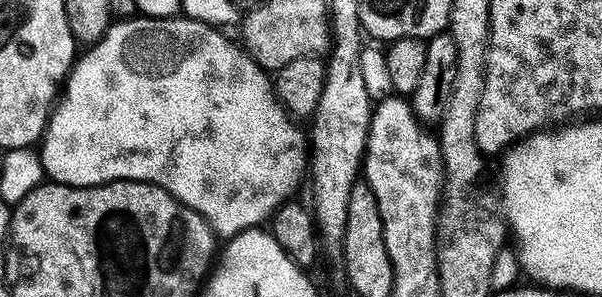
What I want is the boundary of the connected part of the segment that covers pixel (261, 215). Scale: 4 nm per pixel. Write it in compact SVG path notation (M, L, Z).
M135 16L115 21L106 37L95 42L85 51L86 55L75 61L70 77L64 83L64 93L54 107L54 113L46 126L40 142L42 169L47 179L63 182L65 186L101 186L103 182L129 180L152 182L162 186L171 196L179 198L188 208L200 212L204 220L214 229L215 235L229 240L236 234L252 230L269 223L276 211L295 197L302 177L308 174L308 134L297 126L285 106L275 95L275 83L271 75L254 62L239 43L225 38L221 29L187 16L152 18Z

